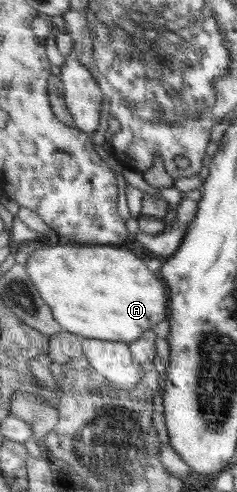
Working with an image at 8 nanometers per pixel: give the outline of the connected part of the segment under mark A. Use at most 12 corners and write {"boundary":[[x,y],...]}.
{"boundary":[[35,245],[28,276],[62,330],[136,340],[171,315],[128,249]]}

